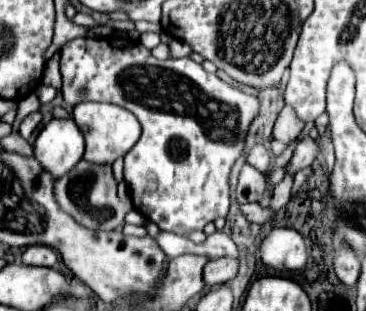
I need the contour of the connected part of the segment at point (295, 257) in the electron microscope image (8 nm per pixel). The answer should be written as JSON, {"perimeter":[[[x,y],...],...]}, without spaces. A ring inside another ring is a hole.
{"perimeter":[[[273,228],[259,244],[259,258],[275,270],[299,270],[307,262],[307,248],[293,228]]]}

